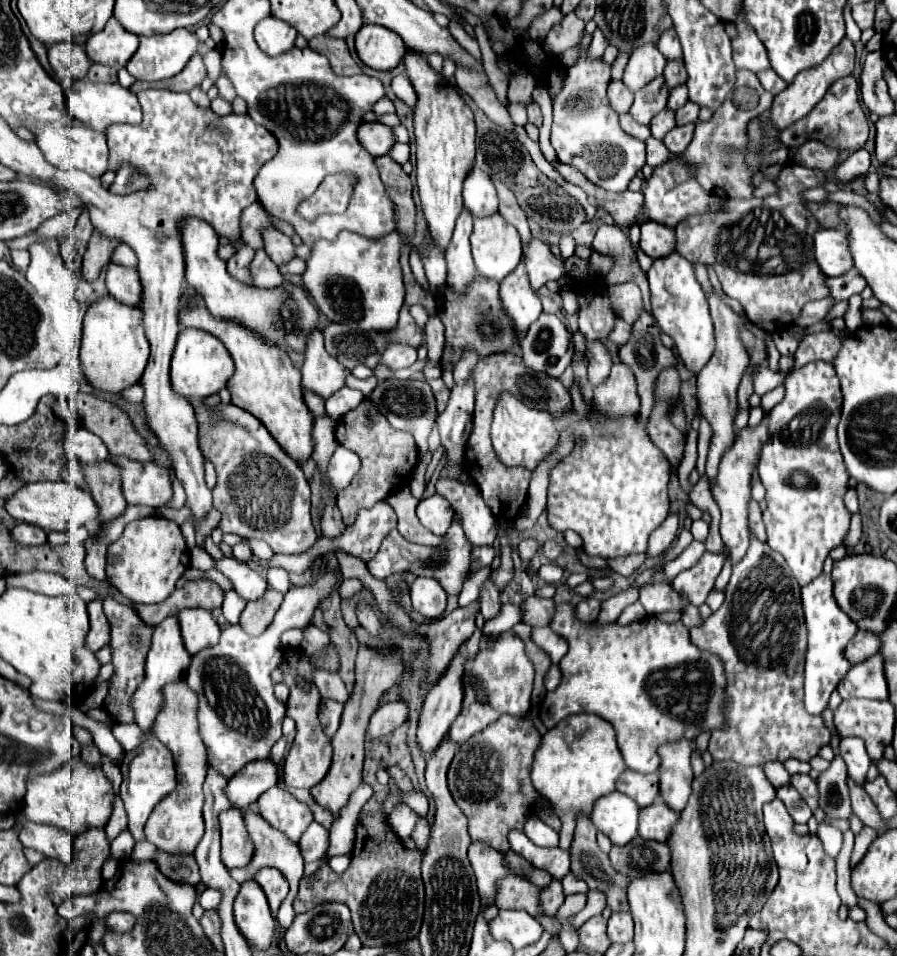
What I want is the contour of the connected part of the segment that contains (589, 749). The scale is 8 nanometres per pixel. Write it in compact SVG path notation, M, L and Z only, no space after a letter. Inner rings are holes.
M575 714L547 730L533 756L531 782L535 790L549 800L561 820L559 848L569 850L573 840L575 818L579 812L591 814L597 798L615 790L615 780L625 770L625 762L615 742L613 726L597 714Z

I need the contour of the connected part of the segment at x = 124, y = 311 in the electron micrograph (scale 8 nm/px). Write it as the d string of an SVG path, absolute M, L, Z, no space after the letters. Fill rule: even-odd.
M103 296L87 308L81 340L81 370L85 380L109 394L119 394L125 388L139 382L149 360L149 342L143 332L141 312L133 306L125 306L113 296Z

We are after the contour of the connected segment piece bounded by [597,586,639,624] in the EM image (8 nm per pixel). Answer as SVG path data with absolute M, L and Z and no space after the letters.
M631 586L629 590L611 596L609 600L605 600L605 606L601 608L601 614L599 614L597 622L607 624L607 622L617 620L619 614L623 612L623 608L629 606L629 604L633 604L633 602L637 602L637 600L639 600L639 586Z

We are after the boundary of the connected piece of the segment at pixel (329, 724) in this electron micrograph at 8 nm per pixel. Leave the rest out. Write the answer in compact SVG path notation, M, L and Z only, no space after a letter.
M321 700L321 710L319 710L319 720L321 726L325 730L325 734L329 738L333 738L333 734L339 728L339 720L341 720L341 712L343 712L343 704L335 702L335 700Z

